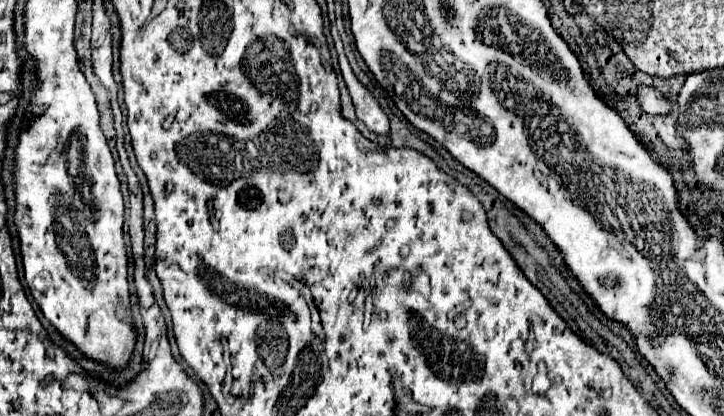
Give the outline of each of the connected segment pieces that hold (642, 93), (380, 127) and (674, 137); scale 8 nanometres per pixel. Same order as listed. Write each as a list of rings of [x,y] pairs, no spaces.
[[[639,87],[637,101],[643,107],[643,111],[649,113],[649,115],[667,115],[667,113],[671,113],[671,103],[655,87]]]
[[[345,75],[345,83],[349,87],[359,121],[363,121],[369,131],[373,131],[377,135],[387,135],[389,133],[389,119],[383,113],[383,109],[379,107],[379,103],[371,97],[371,93],[353,75]]]
[[[667,115],[667,117],[655,117],[655,129],[657,135],[663,139],[663,143],[671,149],[681,149],[687,151],[687,141],[677,135],[677,117]]]

